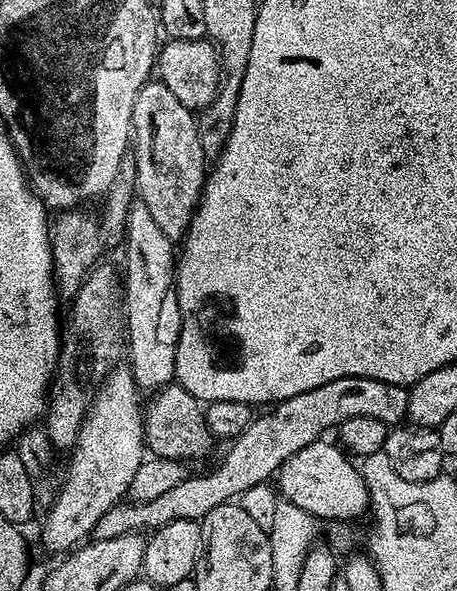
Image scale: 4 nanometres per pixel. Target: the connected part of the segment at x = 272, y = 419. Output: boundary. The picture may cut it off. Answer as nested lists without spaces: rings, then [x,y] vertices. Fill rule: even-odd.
[[[341,377],[330,383],[321,384],[320,387],[312,388],[311,391],[301,392],[300,395],[294,395],[291,399],[277,402],[272,408],[269,408],[264,415],[255,416],[250,422],[248,428],[236,437],[229,444],[229,449],[221,461],[220,465],[212,472],[206,475],[190,475],[176,487],[172,487],[156,499],[144,502],[119,501],[111,509],[106,511],[94,526],[92,535],[97,541],[104,539],[118,538],[122,534],[139,532],[158,528],[166,525],[168,522],[176,522],[180,519],[189,521],[200,521],[203,517],[220,505],[227,504],[233,500],[236,495],[240,495],[264,482],[270,480],[281,469],[283,463],[291,458],[296,451],[303,450],[310,446],[312,442],[319,440],[325,433],[324,431],[334,427],[341,426],[350,418],[364,417],[376,418],[384,422],[388,427],[394,427],[401,424],[406,418],[409,390],[402,385],[386,384],[382,380],[364,379],[363,377]]]

